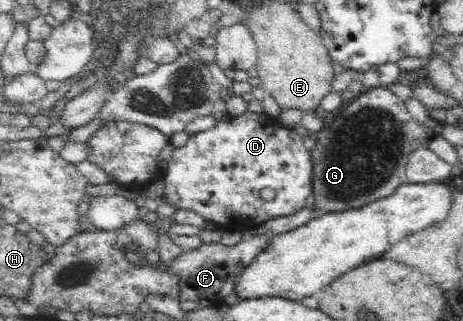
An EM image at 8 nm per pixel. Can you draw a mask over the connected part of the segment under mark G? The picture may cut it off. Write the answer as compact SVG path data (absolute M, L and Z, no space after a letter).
M387 86L364 89L359 95L342 107L318 134L316 150L311 152L314 176L312 176L313 195L311 204L325 213L353 210L360 206L387 198L407 183L405 164L412 150L428 142L435 134L416 124L404 108L401 99Z

